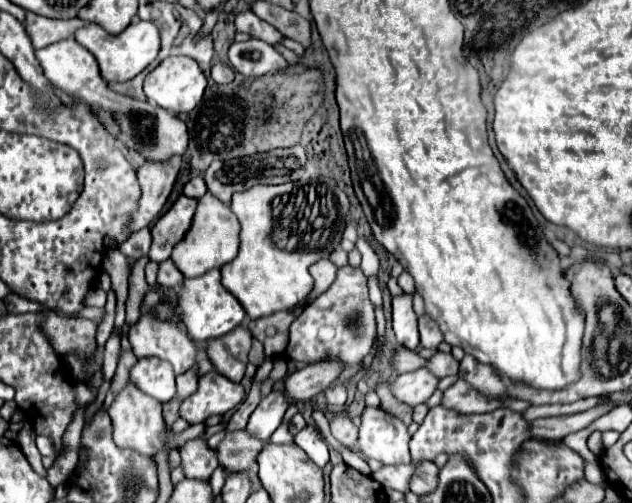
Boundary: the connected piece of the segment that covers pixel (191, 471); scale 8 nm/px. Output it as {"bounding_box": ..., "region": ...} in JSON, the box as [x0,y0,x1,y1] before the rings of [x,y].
{"bounding_box":[182,439,218,481],"region":[[[206,439],[186,441],[182,447],[182,467],[186,477],[208,481],[212,471],[218,467],[216,449],[210,449]]]}

